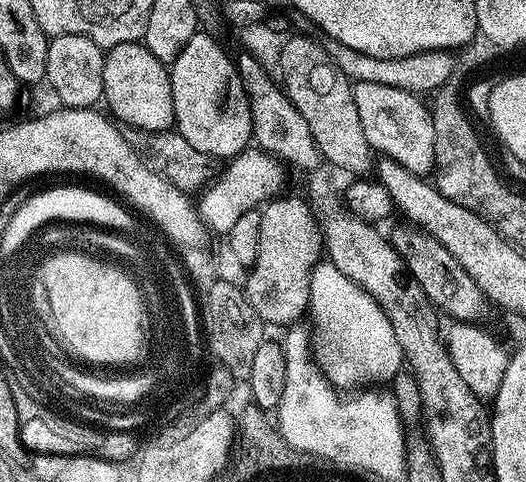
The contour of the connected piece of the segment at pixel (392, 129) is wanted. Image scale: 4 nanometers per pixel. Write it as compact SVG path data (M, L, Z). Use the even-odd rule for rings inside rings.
M357 83L354 84L353 90L357 101L357 117L361 117L361 129L365 129L365 141L369 141L372 152L378 153L384 159L392 159L409 173L430 176L435 161L434 127L428 104L423 104L424 100L418 94L390 85Z

